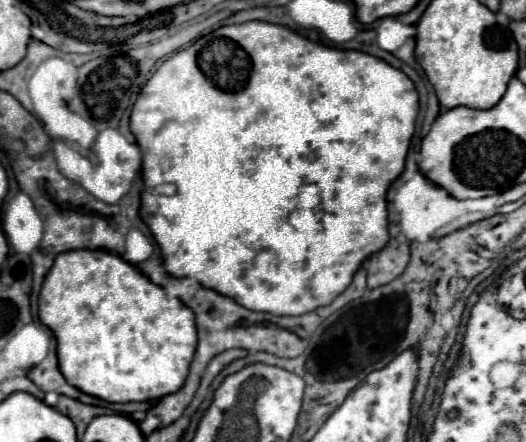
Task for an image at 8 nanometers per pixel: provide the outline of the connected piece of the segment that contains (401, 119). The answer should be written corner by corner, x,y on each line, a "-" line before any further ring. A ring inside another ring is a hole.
248,21
248,23
240,23
240,25
226,25
220,27
204,37
200,37
198,41
194,41
190,47
174,53
170,59
166,59
158,71
148,79
148,83
142,87
140,91
142,97
136,99
134,107
132,107
132,115
130,115
130,131
136,137
136,143
142,151
142,177
144,177
144,191
142,191
142,207
140,207
140,217
144,219
144,223
150,227
158,247
160,247
160,255
164,261
164,269
168,275
172,277
188,277
194,279
196,283
214,289
230,299
234,299
236,303
240,303
246,309
252,311
264,311
264,313
272,313
272,315
304,315
310,313
326,303
332,303
350,283
354,273
360,269
360,265
364,263
364,259
368,259
372,253
380,251
386,243
388,243
388,213
386,213
386,191
390,187
390,183
404,171
404,161
408,155
408,147
410,147
410,139
414,133
414,121
418,115
418,91
414,87
414,83
400,71
394,69
392,65
388,65
386,61
372,57
368,53
362,51
342,51
342,49
334,49
334,47
326,47
322,43
314,43
282,25
274,25
274,23
264,23
264,21
-
170,185
172,193
170,195
160,195
160,189

